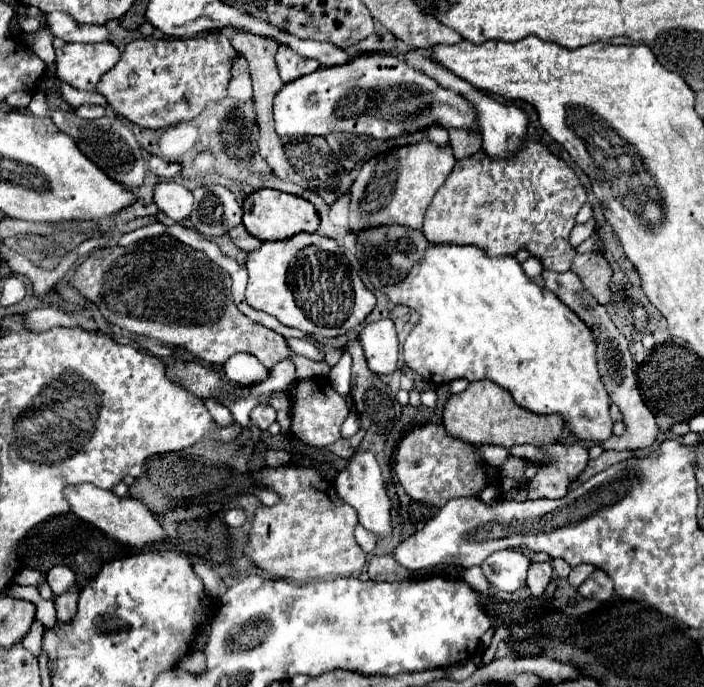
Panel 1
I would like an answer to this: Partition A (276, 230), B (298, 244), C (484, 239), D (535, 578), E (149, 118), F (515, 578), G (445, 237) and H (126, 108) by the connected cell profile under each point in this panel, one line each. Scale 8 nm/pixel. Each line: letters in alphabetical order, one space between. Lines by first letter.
A
B
C G
D
E H
F

